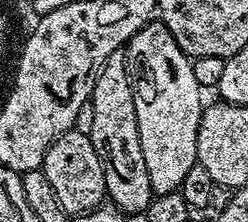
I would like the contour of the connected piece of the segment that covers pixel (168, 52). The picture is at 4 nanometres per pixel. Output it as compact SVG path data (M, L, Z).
M149 22L134 34L126 45L128 74L132 78L132 93L138 118L138 134L142 142L142 158L146 158L146 170L150 173L150 186L155 195L161 196L167 192L175 192L180 183L197 167L196 151L198 150L198 126L200 116L206 107L205 101L200 101L202 90L194 79L192 60L174 42L174 34L166 30L159 22Z

